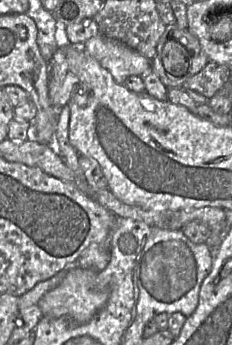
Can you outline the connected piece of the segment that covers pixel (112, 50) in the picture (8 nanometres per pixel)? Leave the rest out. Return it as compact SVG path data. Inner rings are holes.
M97 35L83 44L83 50L108 70L114 80L124 84L130 76L143 77L152 69L152 61L127 45L104 35Z

